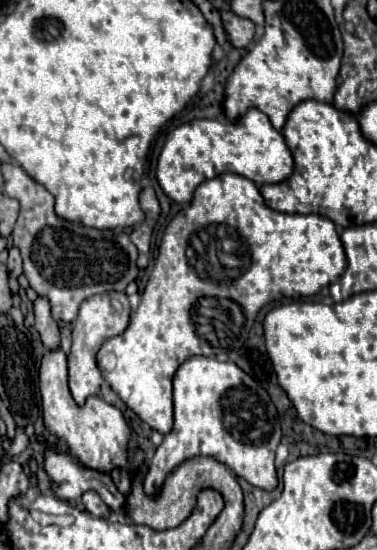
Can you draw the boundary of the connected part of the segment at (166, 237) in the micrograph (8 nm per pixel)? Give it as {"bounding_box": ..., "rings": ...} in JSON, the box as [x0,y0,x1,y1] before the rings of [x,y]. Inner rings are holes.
{"bounding_box":[97,174,347,434],"rings":[[[219,174],[211,180],[205,180],[197,186],[195,194],[193,194],[193,200],[189,204],[189,208],[185,208],[185,212],[181,210],[171,222],[169,226],[165,228],[165,234],[161,238],[161,246],[159,246],[159,256],[155,260],[155,266],[153,266],[153,272],[149,276],[149,282],[141,294],[141,304],[139,308],[133,312],[131,316],[131,322],[127,326],[127,330],[115,338],[109,338],[99,354],[97,354],[97,366],[103,374],[103,378],[111,384],[111,388],[119,394],[119,398],[143,420],[147,422],[153,430],[159,430],[161,434],[167,434],[171,432],[171,424],[173,424],[173,394],[171,394],[171,378],[173,374],[177,372],[177,368],[191,356],[197,356],[201,352],[201,344],[209,344],[215,348],[215,352],[229,352],[229,350],[237,350],[245,344],[247,336],[249,336],[249,330],[255,322],[255,316],[257,312],[267,304],[267,302],[273,302],[273,300],[279,300],[279,298],[301,298],[301,296],[313,296],[317,294],[323,286],[327,284],[333,284],[341,278],[341,274],[345,272],[347,268],[347,258],[345,258],[345,252],[343,252],[343,244],[339,240],[339,234],[335,230],[335,224],[331,220],[327,220],[325,216],[319,216],[319,214],[283,214],[283,212],[275,212],[271,210],[265,202],[263,202],[263,196],[259,194],[259,188],[245,176],[239,176],[239,174]]]}

